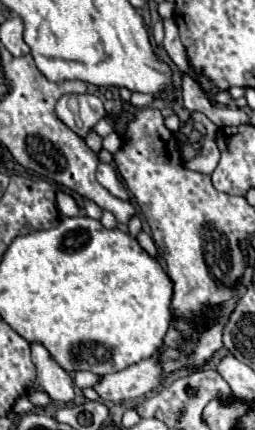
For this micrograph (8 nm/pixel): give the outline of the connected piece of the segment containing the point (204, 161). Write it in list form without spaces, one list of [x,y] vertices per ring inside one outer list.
[[[193,112],[190,119],[180,127],[180,132],[188,137],[192,131],[192,125],[196,121],[202,122],[206,127],[206,149],[200,155],[196,155],[194,159],[182,159],[182,161],[184,161],[184,167],[190,171],[200,171],[200,173],[212,175],[214,167],[218,167],[218,159],[220,159],[218,145],[214,143],[214,135],[216,135],[218,127],[203,113]]]

